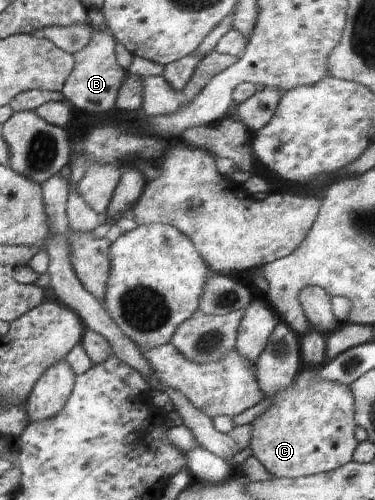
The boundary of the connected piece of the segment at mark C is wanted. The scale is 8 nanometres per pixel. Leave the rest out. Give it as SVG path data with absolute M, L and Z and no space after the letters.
M301 367L292 388L279 393L273 399L273 406L251 423L252 455L275 477L297 478L319 473L328 473L352 461L358 442L355 439L354 396L350 387L335 381L315 381L319 369Z

